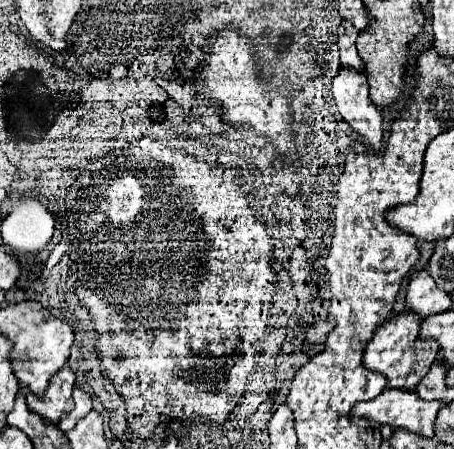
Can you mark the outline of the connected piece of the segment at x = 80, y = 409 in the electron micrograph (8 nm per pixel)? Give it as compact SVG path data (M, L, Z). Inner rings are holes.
M76 388L74 390L74 410L66 416L66 420L62 420L60 428L62 430L70 430L74 426L74 422L78 422L80 418L84 418L90 410L92 410L92 398L82 390L82 388Z

